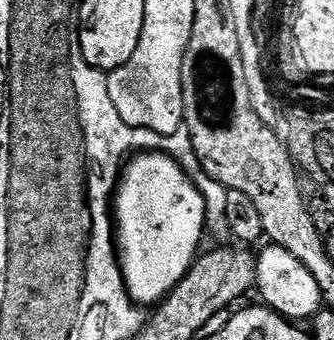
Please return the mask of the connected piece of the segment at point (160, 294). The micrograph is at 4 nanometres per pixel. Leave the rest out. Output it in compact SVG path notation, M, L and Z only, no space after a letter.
M138 152L124 167L115 193L115 243L117 259L125 279L125 289L134 304L156 306L168 296L169 291L189 273L199 255L197 247L201 235L206 235L205 199L193 185L193 179L185 173L178 160L166 152Z

